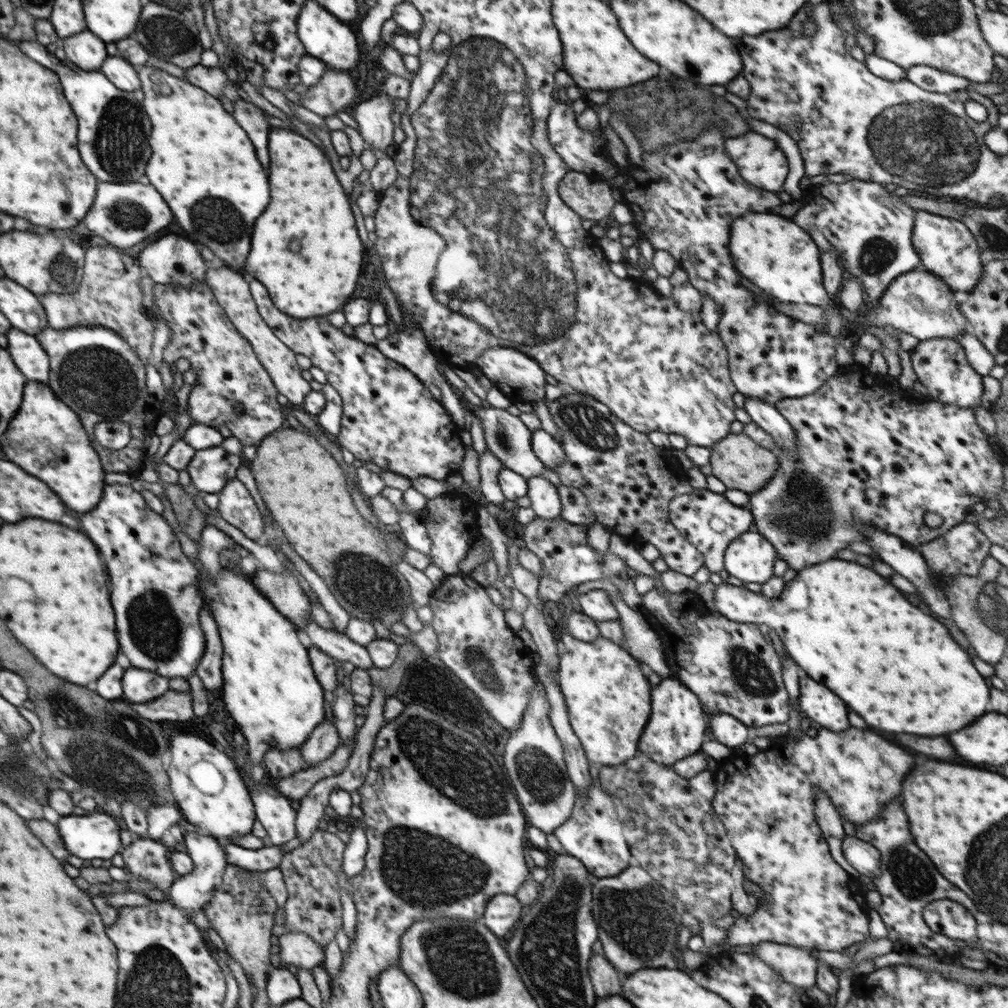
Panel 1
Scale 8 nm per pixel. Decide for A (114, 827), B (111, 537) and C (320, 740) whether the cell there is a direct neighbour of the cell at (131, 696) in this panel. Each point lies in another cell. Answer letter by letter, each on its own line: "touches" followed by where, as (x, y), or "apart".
A: apart
B: touches (151, 671)
C: apart

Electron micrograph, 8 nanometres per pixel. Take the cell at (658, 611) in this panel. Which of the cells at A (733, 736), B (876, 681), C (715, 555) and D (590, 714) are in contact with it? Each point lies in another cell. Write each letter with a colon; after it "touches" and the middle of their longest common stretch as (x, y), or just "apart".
A: touches (733, 717)
B: touches (736, 621)
C: apart
D: apart

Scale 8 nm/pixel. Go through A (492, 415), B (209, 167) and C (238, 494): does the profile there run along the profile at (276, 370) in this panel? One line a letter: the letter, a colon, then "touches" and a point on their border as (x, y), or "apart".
A: apart
B: touches (231, 267)
C: apart

